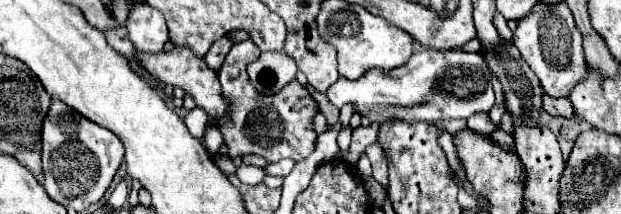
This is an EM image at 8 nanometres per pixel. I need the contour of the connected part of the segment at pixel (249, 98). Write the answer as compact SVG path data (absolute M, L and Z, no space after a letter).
M251 39L239 41L233 45L225 63L219 69L219 81L223 87L223 99L227 101L227 113L221 119L217 119L217 123L229 149L227 155L235 159L253 153L265 157L267 161L281 161L285 157L301 161L315 151L317 141L311 117L307 119L309 111L305 109L305 121L303 121L303 107L299 111L301 103L287 101L285 97L279 95L261 95L261 103L255 103L255 89L247 77L247 65L253 63L259 55L261 51Z

